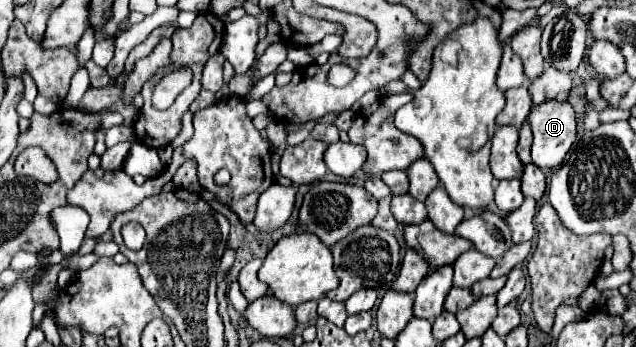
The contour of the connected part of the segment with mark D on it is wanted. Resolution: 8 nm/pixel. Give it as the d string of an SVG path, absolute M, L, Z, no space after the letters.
M545 101L545 103L531 109L527 121L529 121L531 131L533 131L533 145L531 145L533 163L539 169L543 169L545 173L555 171L563 163L567 151L571 149L571 145L577 139L573 107L569 103L565 103L565 101Z

